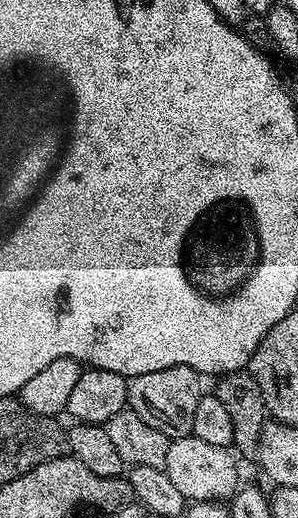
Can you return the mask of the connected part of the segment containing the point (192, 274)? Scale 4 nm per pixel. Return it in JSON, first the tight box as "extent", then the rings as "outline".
{"extent":[179,195,263,303],"outline":[[[227,195],[227,199],[211,199],[195,219],[191,219],[191,227],[183,231],[183,239],[179,239],[179,271],[183,271],[183,279],[187,279],[187,287],[195,291],[195,295],[203,295],[203,299],[211,299],[211,303],[227,303],[227,299],[235,299],[239,291],[247,291],[247,283],[255,279],[255,271],[259,271],[259,263],[263,263],[263,239],[259,239],[259,219],[255,219],[255,207],[243,199],[243,195]]]}

